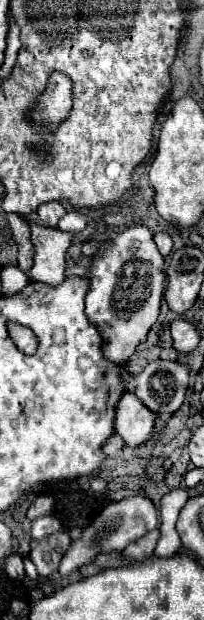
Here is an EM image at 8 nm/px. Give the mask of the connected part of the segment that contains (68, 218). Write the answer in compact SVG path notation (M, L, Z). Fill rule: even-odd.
M68 212L60 222L58 222L58 228L64 230L64 232L80 232L84 230L88 218L80 212Z

